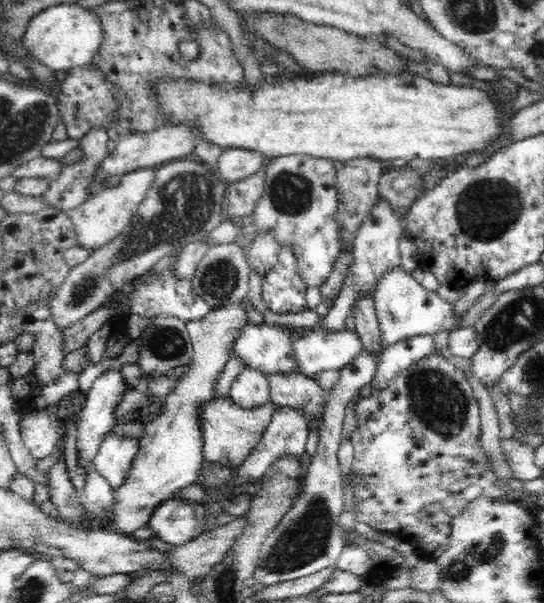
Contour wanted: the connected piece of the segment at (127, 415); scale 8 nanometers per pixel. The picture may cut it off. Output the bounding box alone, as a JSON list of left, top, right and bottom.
[113,387,162,426]

